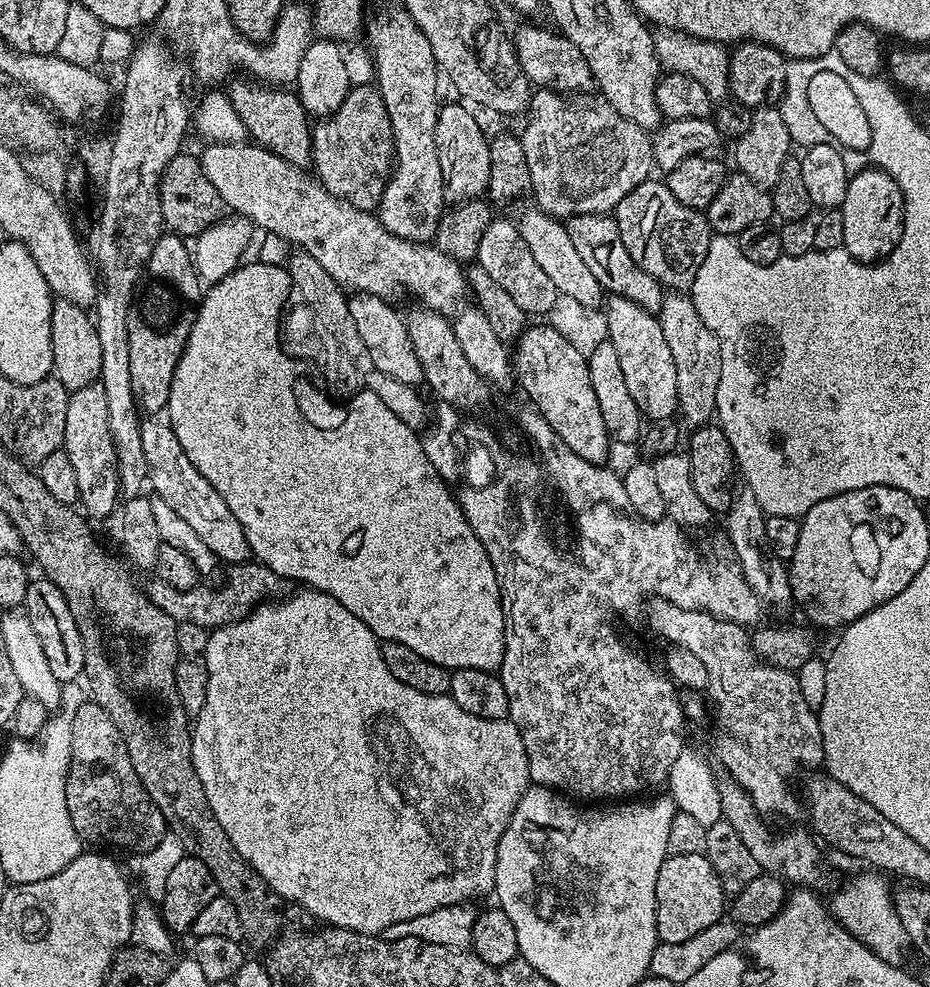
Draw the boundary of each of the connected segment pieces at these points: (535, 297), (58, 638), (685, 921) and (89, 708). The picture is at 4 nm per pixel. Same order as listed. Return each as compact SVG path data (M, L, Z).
M492 219L478 242L475 263L480 264L482 270L486 270L486 274L490 274L490 278L494 278L494 282L498 282L498 286L502 286L502 290L506 290L506 294L510 294L510 298L514 298L524 312L548 312L558 301L554 282L550 282L542 266L538 266L534 254L530 254L530 246L526 246L519 227L513 221L511 224L508 220Z
M33 579L29 583L22 610L30 618L30 626L34 626L34 634L38 634L38 639L42 642L42 650L46 654L54 678L58 678L61 685L68 686L71 680L85 675L86 644L77 625L76 615L70 610L68 599L63 596L62 590L50 579L39 579Z
M703 852L669 854L658 870L656 883L656 939L659 943L686 942L706 926L714 926L726 916L726 893L714 866Z
M94 702L75 705L72 713L72 725L70 726L70 766L68 767L68 785L66 786L66 810L70 810L70 822L74 822L74 830L80 836L81 841L93 840L93 845L109 844L112 848L125 848L135 854L146 854L162 842L166 835L166 825L158 806L145 802L144 789L140 786L140 780L134 774L134 766L130 762L130 754L126 750L126 742L114 726L114 718L102 710Z

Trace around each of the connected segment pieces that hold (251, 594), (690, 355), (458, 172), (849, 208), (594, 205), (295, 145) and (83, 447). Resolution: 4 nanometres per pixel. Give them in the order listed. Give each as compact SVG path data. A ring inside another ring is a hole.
M255 558L240 561L239 564L229 564L223 569L224 581L211 588L207 582L194 585L190 590L174 590L170 582L162 582L155 578L143 581L144 593L158 606L158 610L170 614L170 618L177 624L182 622L195 622L209 630L215 630L238 622L246 618L259 604L282 600L291 596L294 591L293 581L288 580L282 574L274 574L274 570L267 568Z
M669 291L658 313L662 335L674 357L674 371L678 374L678 416L689 429L700 428L716 415L718 382L722 378L722 354L718 338L702 322L691 295Z
M445 103L440 109L436 123L438 166L442 166L444 199L448 202L483 197L487 193L490 182L489 137L484 136L483 130L480 129L480 124L472 113L475 111L463 103L460 104Z
M864 166L849 179L843 204L839 207L842 214L842 238L844 247L855 260L863 264L874 264L885 260L902 240L904 229L904 190L875 166Z
M537 87L528 101L528 121L520 136L522 150L526 150L526 166L530 166L531 195L536 196L535 207L561 222L567 222L571 216L578 214L611 213L618 202L634 190L634 186L649 179L654 172L652 136L645 129L622 118L622 114L618 114L618 110L609 104L575 104L572 100L575 99L554 92L551 87Z
M251 78L236 79L227 85L226 95L234 110L238 110L238 118L242 118L249 137L295 168L307 169L312 163L312 129L310 117L304 111L299 96L284 86L269 86Z
M99 382L79 388L69 395L62 450L70 458L74 475L78 477L79 507L89 517L108 516L111 512L113 515L117 511L122 493L114 442L110 438L110 410L106 410L106 394Z

